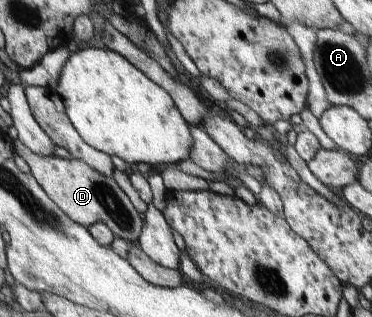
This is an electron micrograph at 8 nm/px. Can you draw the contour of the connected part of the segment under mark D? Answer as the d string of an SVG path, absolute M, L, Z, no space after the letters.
M16 140L19 146L19 154L26 159L30 165L31 174L41 183L41 187L49 194L55 203L74 222L81 223L82 226L89 227L102 221L116 237L136 243L140 230L142 230L142 218L138 216L136 208L128 200L128 196L120 190L120 186L114 182L113 177L103 175L101 171L94 170L89 163L82 159L63 159L57 156L42 157L30 149L24 147L20 140Z

